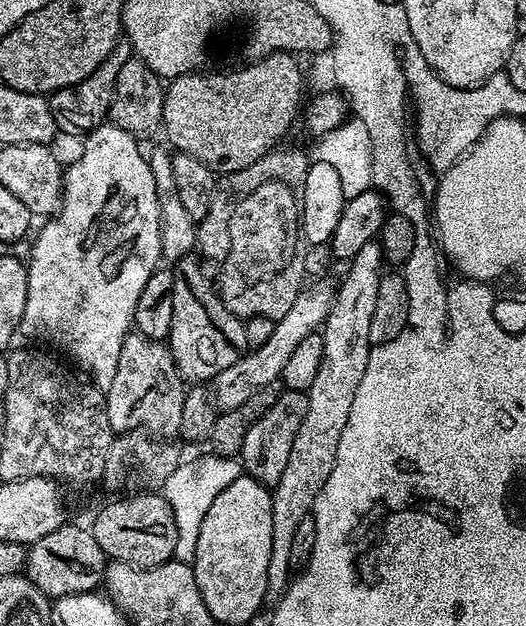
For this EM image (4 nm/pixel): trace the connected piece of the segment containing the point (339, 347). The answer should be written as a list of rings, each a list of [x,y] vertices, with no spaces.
[[[377,239],[370,240],[366,246],[361,247],[356,255],[345,265],[346,277],[342,280],[342,285],[337,285],[336,295],[333,304],[330,306],[330,312],[326,315],[326,323],[322,325],[322,341],[324,342],[324,358],[320,358],[320,371],[312,381],[312,386],[306,392],[308,398],[308,414],[304,414],[304,422],[300,422],[300,430],[296,433],[296,442],[292,442],[292,454],[288,454],[288,467],[284,469],[284,475],[280,477],[280,482],[272,486],[272,554],[268,557],[268,586],[266,595],[270,598],[277,598],[286,590],[286,585],[292,579],[292,538],[296,536],[296,526],[300,526],[300,521],[314,511],[314,503],[324,486],[328,482],[328,474],[332,474],[332,466],[336,466],[336,446],[340,446],[340,434],[344,430],[344,422],[348,422],[348,413],[352,410],[352,398],[356,398],[356,390],[360,387],[360,378],[364,378],[364,370],[368,370],[368,358],[370,357],[371,342],[368,338],[368,329],[372,326],[373,308],[376,306],[376,290],[380,287],[380,278],[384,275],[384,261],[382,258],[382,245]]]

